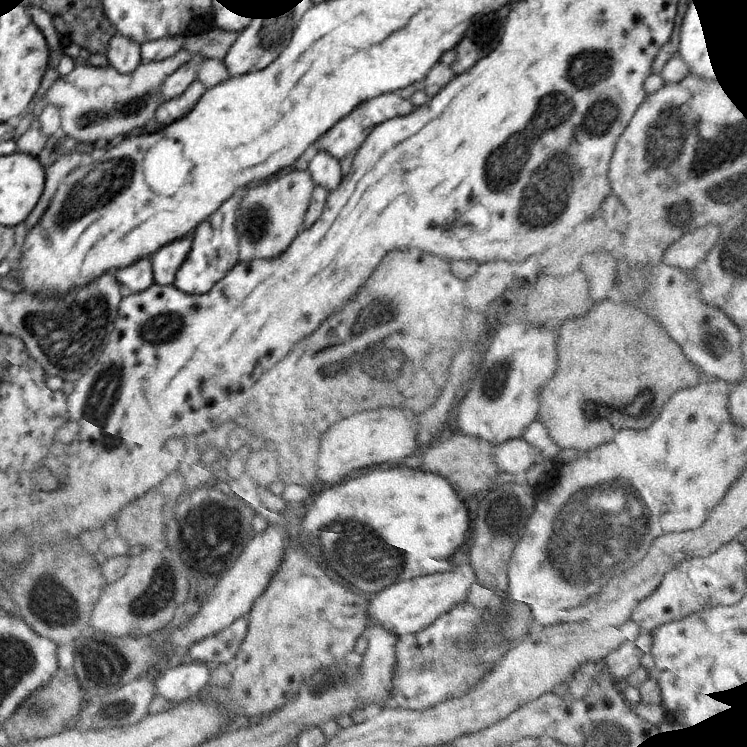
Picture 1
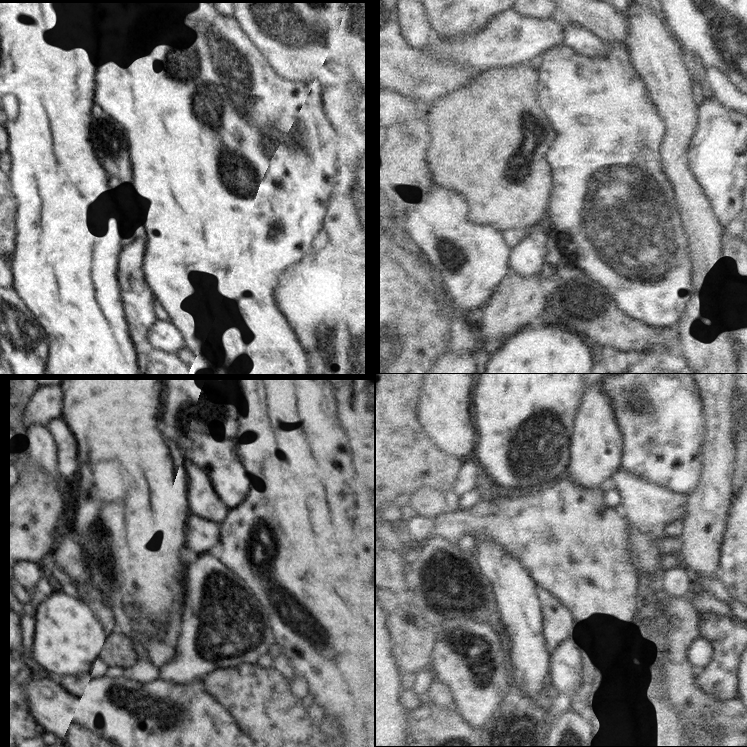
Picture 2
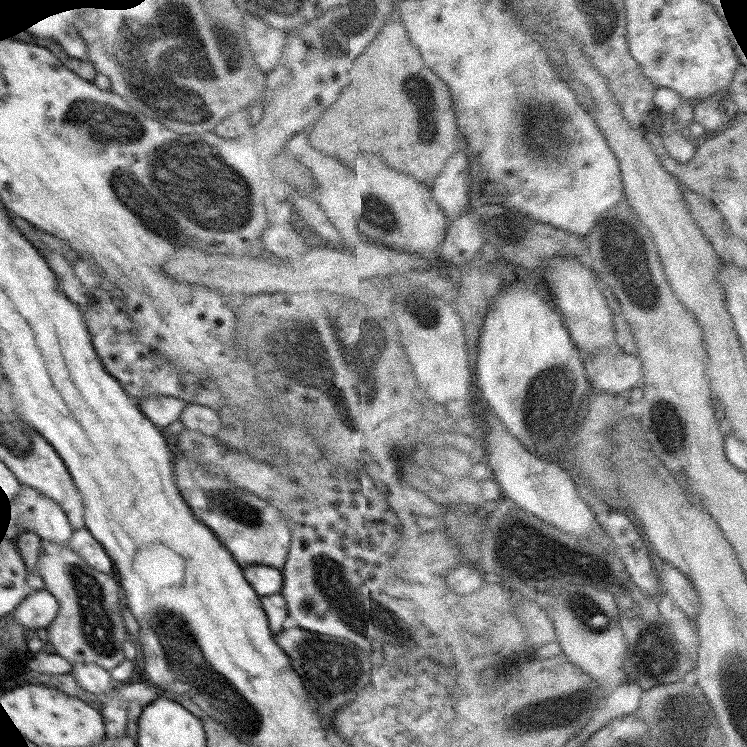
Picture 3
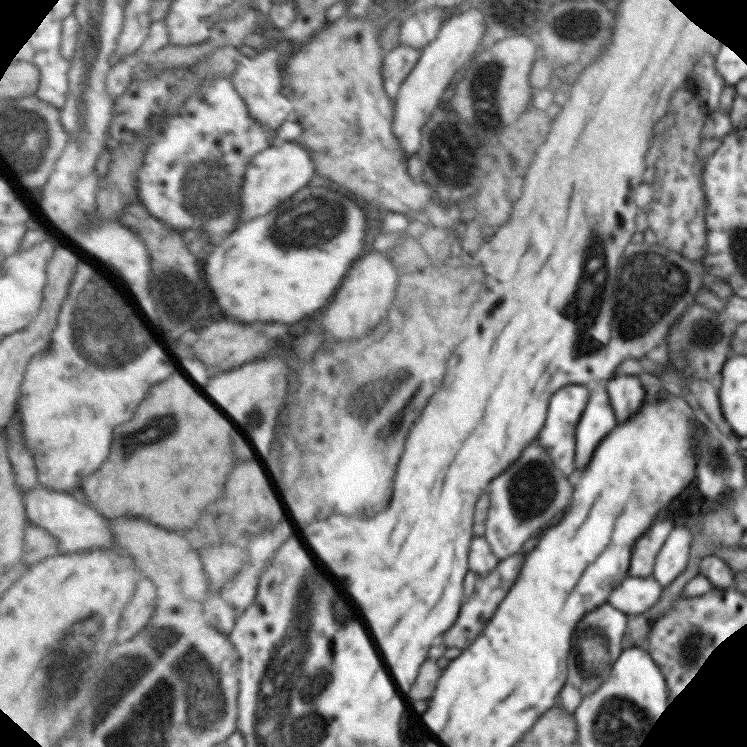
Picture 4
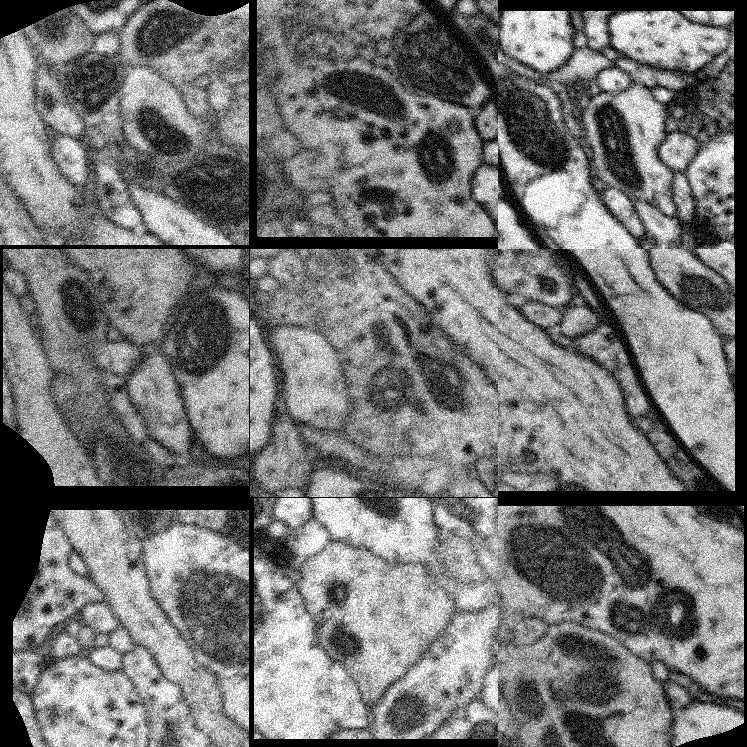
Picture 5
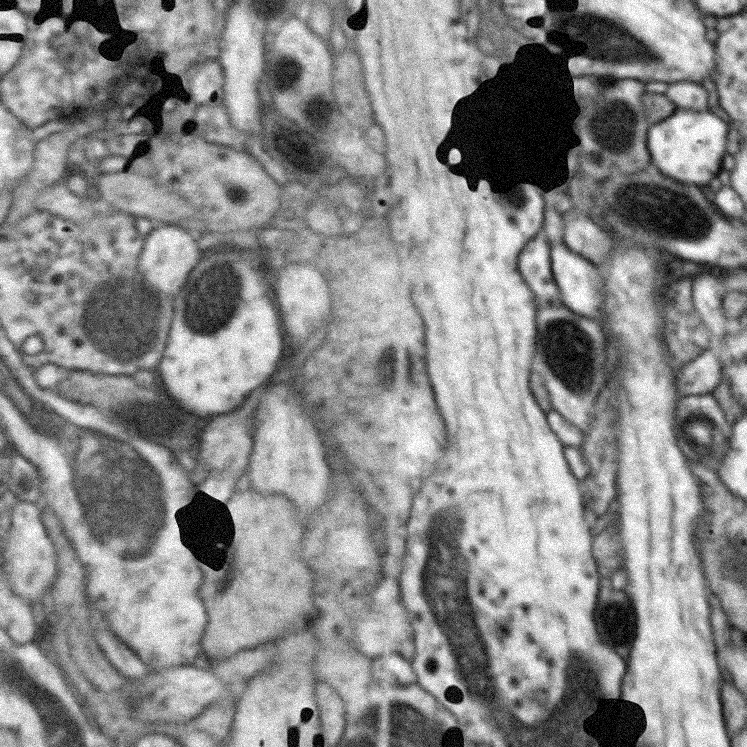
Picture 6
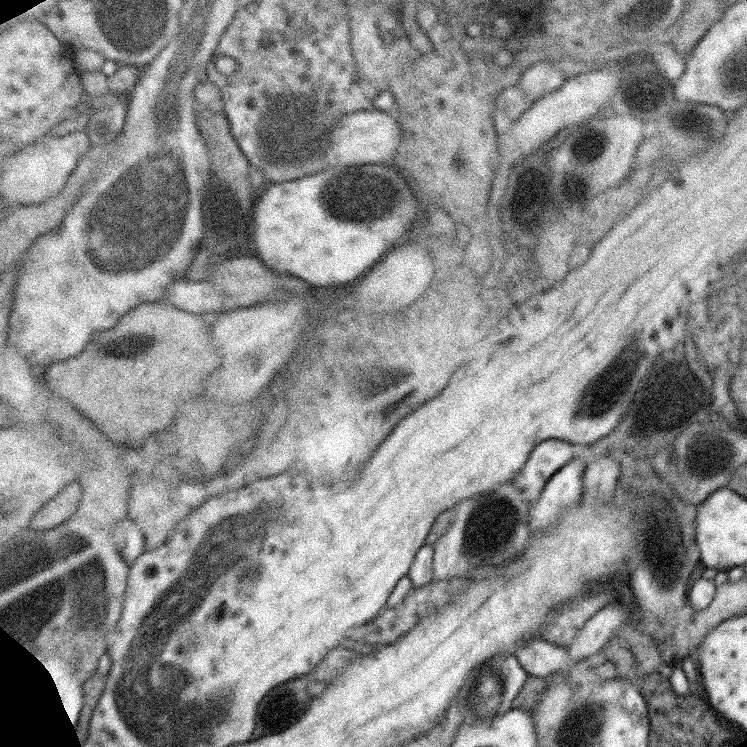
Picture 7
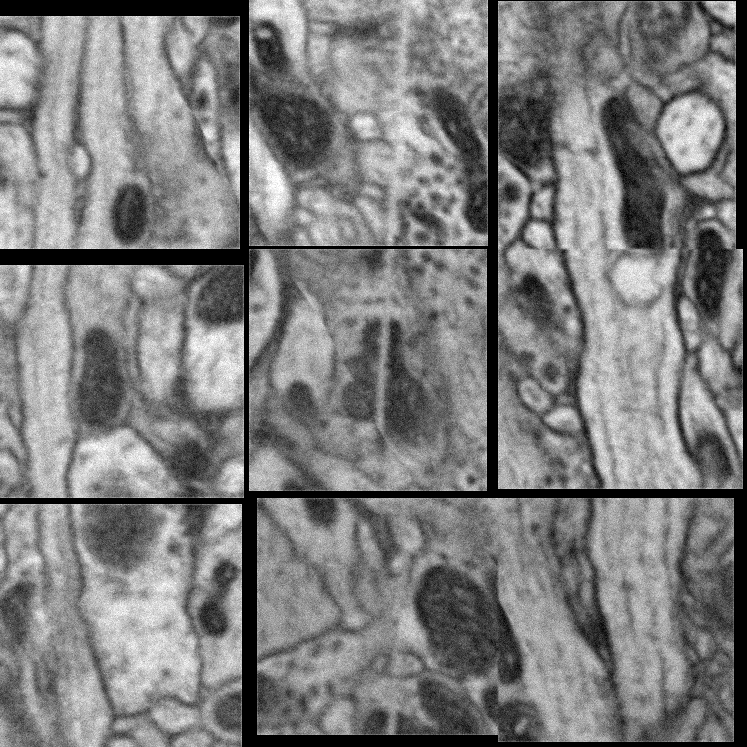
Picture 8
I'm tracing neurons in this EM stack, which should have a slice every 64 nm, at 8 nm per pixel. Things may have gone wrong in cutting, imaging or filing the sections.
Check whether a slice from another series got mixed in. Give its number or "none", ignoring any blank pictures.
none

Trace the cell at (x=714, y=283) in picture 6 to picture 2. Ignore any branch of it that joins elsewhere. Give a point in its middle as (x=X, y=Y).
(x=42, y=448)

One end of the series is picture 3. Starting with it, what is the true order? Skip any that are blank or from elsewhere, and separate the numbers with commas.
3, 8, 5, 1, 2, 4, 7, 6

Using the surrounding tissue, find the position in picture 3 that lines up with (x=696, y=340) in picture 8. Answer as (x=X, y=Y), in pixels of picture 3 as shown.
(x=79, y=539)

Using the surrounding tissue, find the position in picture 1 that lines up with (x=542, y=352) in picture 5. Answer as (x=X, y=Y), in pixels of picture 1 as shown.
(x=355, y=200)

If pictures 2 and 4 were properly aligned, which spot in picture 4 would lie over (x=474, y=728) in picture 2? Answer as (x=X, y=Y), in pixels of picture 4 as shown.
(x=536, y=35)

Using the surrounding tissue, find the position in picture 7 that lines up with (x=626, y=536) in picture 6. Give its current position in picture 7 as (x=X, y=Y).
(x=361, y=673)

